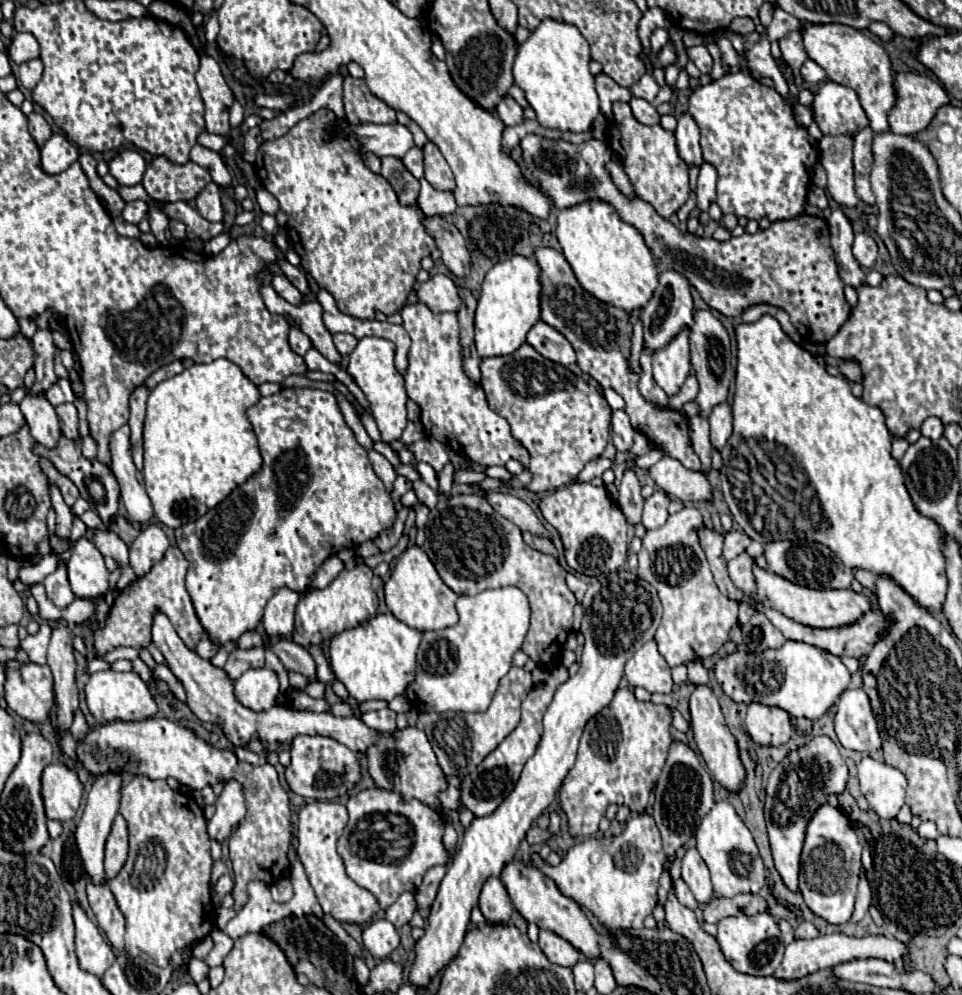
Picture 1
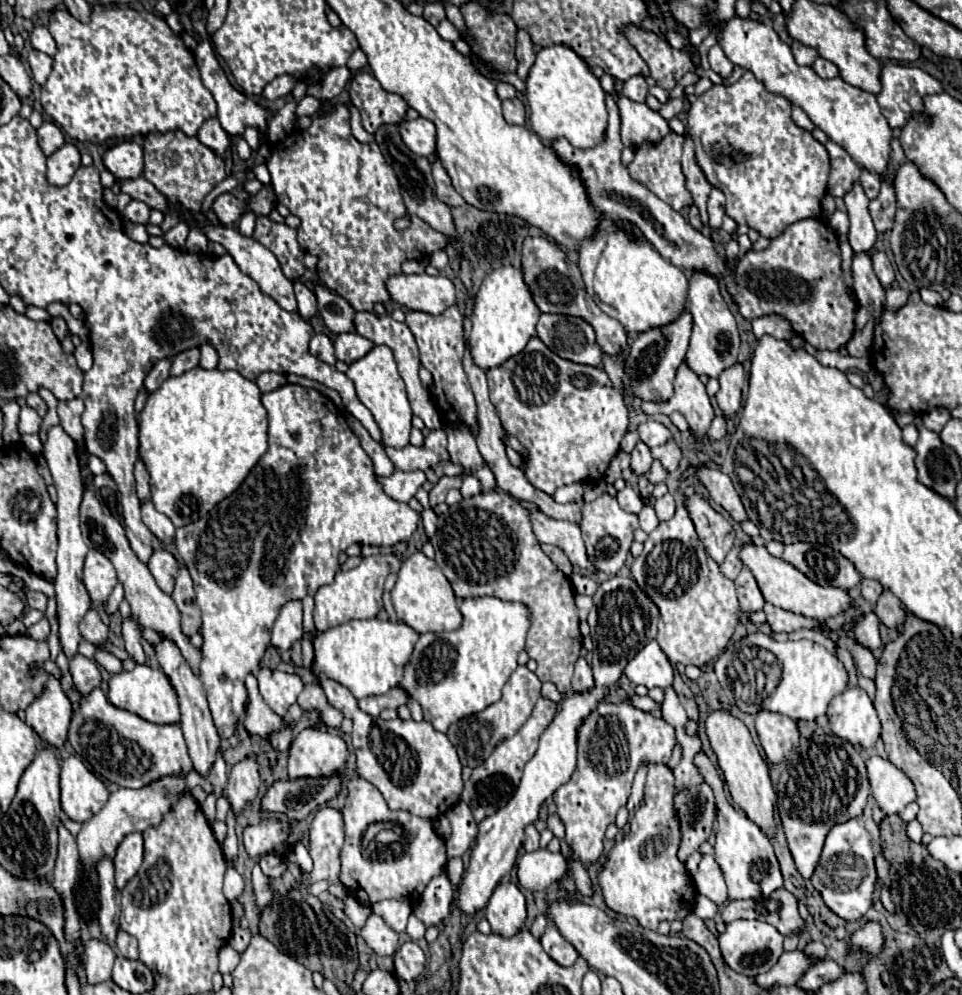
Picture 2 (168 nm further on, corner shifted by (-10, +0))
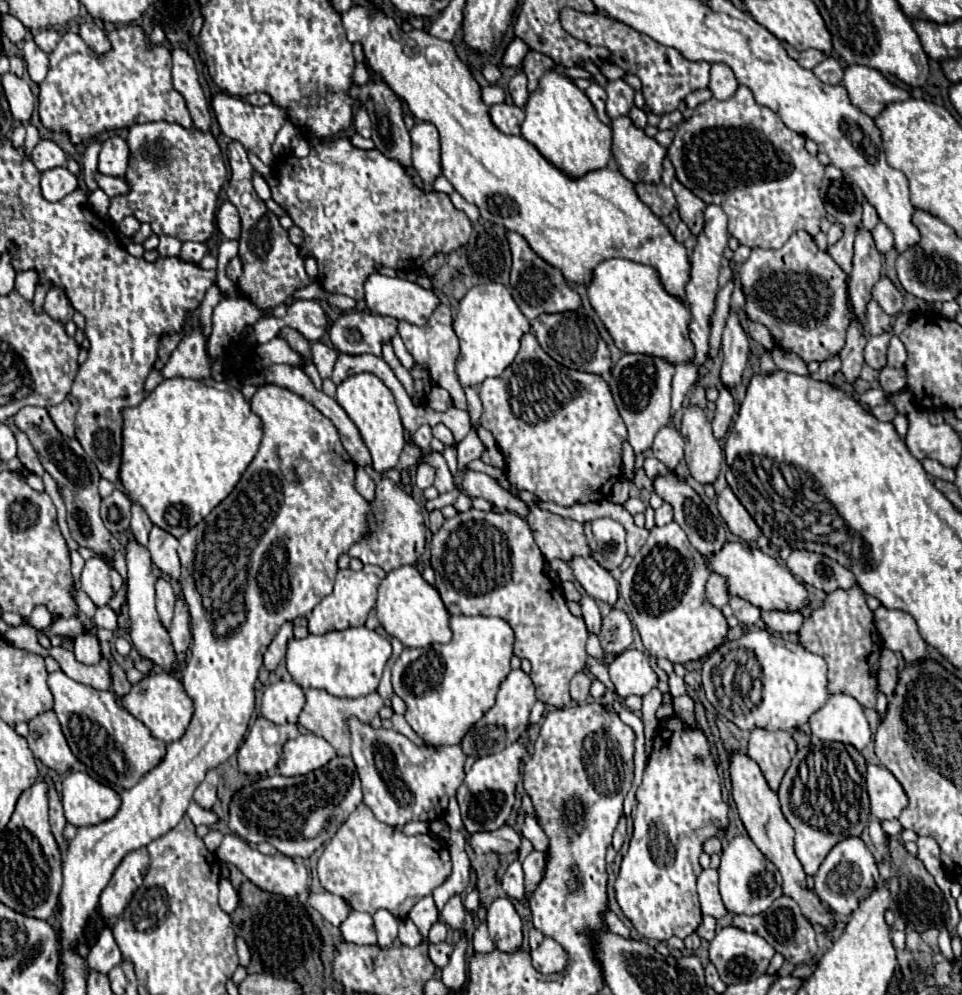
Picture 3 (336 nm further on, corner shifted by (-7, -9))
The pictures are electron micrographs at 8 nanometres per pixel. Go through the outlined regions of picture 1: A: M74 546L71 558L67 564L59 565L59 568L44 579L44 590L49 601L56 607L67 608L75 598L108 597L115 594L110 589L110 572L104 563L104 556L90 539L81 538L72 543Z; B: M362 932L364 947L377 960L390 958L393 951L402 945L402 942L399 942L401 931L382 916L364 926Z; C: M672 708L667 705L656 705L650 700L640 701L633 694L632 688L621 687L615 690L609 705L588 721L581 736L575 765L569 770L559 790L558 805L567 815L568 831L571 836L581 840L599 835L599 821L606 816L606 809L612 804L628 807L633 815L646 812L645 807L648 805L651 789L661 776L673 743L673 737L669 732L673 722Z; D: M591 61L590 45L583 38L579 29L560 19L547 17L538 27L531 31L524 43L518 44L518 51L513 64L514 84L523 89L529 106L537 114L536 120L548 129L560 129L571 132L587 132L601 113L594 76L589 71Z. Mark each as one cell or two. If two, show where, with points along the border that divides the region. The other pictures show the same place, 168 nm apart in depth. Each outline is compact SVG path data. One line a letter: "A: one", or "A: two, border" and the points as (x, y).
A: two, border (66, 564), (65, 569), (70, 590), (76, 597)
B: one
C: one
D: one

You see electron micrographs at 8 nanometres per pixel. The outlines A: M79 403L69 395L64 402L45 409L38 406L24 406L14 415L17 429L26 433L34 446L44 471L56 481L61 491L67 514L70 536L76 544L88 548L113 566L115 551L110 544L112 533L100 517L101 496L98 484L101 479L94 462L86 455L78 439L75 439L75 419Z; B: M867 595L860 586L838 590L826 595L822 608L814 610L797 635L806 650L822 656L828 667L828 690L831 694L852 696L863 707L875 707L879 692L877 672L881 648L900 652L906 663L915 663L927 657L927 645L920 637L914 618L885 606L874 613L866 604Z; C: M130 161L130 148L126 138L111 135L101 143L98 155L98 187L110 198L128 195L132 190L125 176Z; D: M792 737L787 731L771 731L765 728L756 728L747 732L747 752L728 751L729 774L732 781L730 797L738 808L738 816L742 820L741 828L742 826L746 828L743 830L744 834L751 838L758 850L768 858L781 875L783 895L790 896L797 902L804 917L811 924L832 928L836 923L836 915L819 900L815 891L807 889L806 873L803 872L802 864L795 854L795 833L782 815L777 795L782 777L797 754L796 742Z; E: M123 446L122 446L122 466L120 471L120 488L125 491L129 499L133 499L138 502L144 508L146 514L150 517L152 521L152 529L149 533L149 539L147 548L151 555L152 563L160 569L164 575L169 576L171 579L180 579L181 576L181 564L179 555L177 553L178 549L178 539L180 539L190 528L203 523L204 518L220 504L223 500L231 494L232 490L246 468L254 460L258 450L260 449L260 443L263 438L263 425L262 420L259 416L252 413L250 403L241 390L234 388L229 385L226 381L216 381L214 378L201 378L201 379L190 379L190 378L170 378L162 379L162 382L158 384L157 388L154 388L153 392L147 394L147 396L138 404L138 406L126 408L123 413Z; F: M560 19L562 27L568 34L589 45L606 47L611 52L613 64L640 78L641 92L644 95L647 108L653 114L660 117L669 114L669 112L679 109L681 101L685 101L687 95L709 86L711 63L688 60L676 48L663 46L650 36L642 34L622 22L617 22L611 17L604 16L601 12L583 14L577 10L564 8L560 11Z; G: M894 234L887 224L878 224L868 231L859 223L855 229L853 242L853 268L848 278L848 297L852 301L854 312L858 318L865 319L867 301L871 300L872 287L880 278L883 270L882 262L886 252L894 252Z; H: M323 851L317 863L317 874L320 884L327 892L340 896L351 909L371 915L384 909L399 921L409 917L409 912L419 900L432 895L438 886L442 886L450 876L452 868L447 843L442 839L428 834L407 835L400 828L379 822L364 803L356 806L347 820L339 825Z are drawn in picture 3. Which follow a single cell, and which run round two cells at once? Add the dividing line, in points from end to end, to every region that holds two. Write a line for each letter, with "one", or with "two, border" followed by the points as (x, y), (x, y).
A: two, border (47, 409), (47, 414), (55, 427), (63, 435), (74, 439)
B: two, border (873, 613), (873, 624), (883, 646)
C: two, border (97, 172), (111, 175), (124, 178)
D: two, border (746, 752), (759, 767), (765, 782), (776, 791)
E: two, border (153, 525), (156, 524), (165, 529), (177, 539)
F: one
G: two, border (871, 231), (875, 248), (882, 257)
H: one

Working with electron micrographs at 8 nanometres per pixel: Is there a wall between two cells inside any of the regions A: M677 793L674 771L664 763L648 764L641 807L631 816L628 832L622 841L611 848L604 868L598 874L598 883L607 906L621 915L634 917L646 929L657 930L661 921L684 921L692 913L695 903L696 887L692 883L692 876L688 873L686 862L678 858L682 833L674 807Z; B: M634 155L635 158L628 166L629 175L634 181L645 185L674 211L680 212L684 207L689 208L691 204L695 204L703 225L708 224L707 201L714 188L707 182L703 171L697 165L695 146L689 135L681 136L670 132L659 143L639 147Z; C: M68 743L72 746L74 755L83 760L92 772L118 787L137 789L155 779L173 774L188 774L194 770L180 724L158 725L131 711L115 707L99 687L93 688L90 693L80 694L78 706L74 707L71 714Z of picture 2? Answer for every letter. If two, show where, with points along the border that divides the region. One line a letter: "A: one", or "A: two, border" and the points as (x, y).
A: one
B: two, border (684, 136), (680, 166), (685, 186), (693, 203)
C: one

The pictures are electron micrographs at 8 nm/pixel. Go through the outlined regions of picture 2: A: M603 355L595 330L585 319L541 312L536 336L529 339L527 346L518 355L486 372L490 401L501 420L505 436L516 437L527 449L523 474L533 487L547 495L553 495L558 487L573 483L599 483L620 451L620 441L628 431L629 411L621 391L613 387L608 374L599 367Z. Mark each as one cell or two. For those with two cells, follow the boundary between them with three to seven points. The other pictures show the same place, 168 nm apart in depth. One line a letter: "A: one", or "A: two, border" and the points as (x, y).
A: two, border (536, 336), (562, 358), (598, 366)

